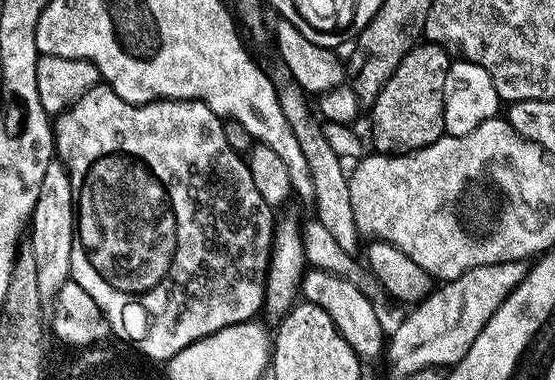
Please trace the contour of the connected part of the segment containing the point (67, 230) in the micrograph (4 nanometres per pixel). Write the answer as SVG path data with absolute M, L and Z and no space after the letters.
M56 160L48 166L34 216L28 223L28 249L36 256L36 280L40 284L42 295L54 296L64 283L71 281L70 269L75 245L74 190L71 188L70 175L66 167L61 161Z

